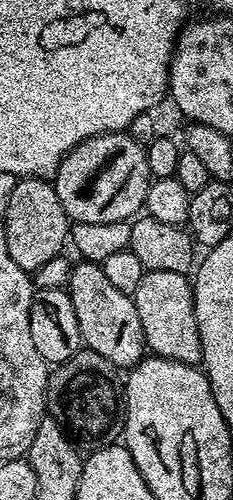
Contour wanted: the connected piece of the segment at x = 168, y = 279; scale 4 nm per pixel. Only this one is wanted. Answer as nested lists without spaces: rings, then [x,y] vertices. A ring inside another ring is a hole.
[[[146,271],[139,285],[133,290],[133,304],[143,325],[145,346],[154,356],[180,363],[201,363],[203,345],[193,304],[193,283],[189,275]]]

